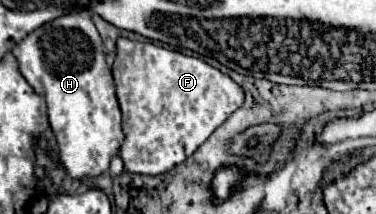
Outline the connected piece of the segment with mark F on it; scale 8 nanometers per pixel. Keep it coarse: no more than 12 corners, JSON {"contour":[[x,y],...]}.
{"contour":[[124,37],[130,173],[170,171],[244,101],[200,57]]}

